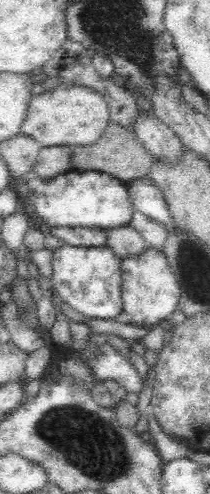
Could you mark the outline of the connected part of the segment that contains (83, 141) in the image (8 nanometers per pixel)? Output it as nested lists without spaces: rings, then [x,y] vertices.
[[[61,84],[53,90],[32,96],[20,133],[38,141],[41,147],[82,146],[100,139],[109,124],[109,108],[101,94],[87,86]]]

